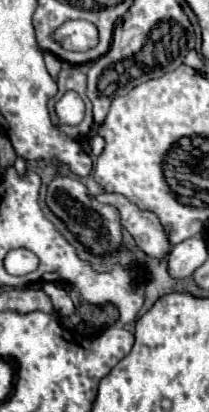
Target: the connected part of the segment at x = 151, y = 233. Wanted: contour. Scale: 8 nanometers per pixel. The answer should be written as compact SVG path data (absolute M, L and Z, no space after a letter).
M102 191L100 195L96 195L96 199L100 203L114 205L120 211L122 227L134 237L138 249L142 249L148 257L164 259L170 253L170 239L166 237L166 231L162 229L156 213L150 213L148 209L138 209L138 205L126 201L126 197L118 193Z

